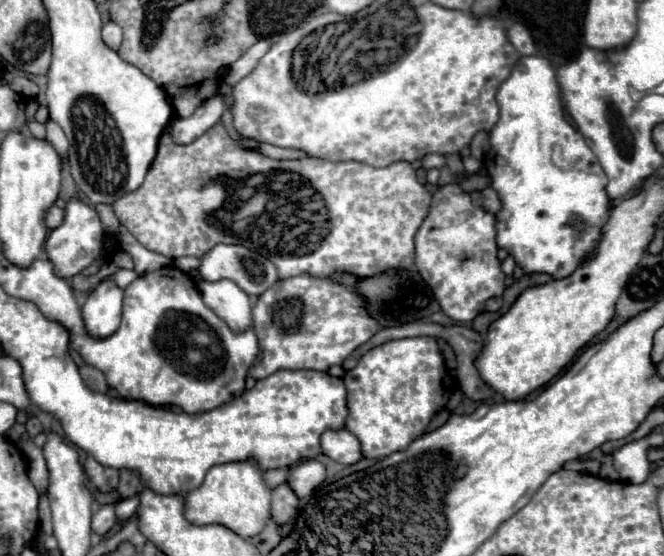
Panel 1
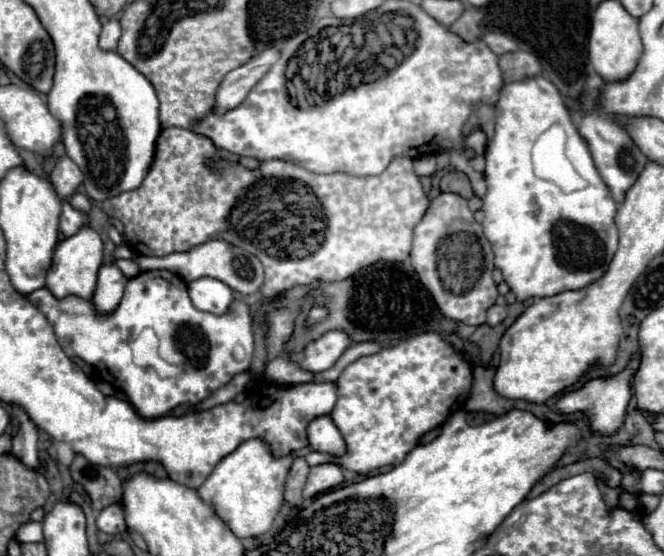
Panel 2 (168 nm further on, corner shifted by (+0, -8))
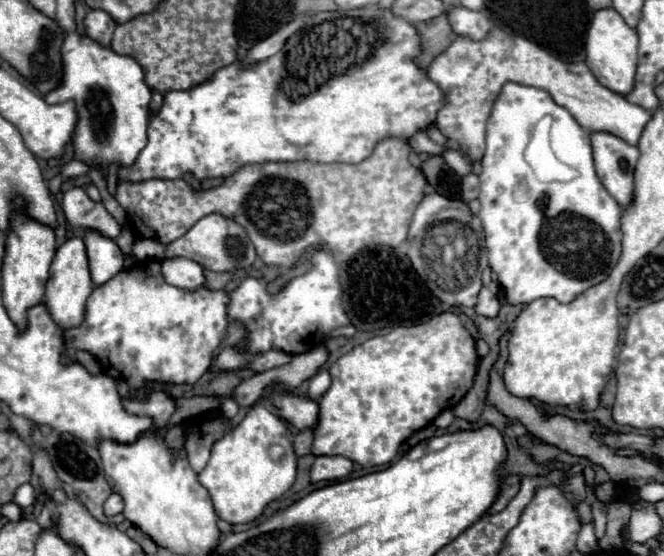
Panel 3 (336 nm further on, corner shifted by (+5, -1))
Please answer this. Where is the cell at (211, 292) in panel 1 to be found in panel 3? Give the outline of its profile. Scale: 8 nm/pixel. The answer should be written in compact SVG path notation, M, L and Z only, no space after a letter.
M163 259L161 261L163 267L163 277L167 283L187 289L187 291L197 291L201 287L205 287L205 271L199 263L191 261L191 259Z

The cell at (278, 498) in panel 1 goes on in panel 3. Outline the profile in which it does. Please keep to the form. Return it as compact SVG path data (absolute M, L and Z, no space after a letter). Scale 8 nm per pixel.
M301 431L299 435L295 435L295 443L293 443L295 455L297 455L297 457L309 455L311 443L313 443L313 431Z

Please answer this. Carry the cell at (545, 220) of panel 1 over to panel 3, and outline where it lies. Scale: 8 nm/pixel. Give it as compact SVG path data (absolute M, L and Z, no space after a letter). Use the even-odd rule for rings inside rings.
M505 83L499 97L495 99L489 123L487 123L487 149L483 155L483 171L479 175L481 191L479 191L479 219L485 231L485 243L489 251L489 265L497 273L501 287L505 289L505 297L509 303L531 303L539 297L553 297L561 303L573 301L579 293L587 291L589 287L607 279L611 267L619 261L621 253L621 231L619 231L619 217L621 205L605 191L601 185L591 157L591 141L589 133L579 127L573 115L559 107L551 95L543 89L519 85L519 83ZM543 117L553 117L553 133L549 135L567 135L567 151L573 159L571 167L579 173L577 179L561 183L549 181L543 183L535 177L535 171L525 161L525 149L531 141L533 129Z

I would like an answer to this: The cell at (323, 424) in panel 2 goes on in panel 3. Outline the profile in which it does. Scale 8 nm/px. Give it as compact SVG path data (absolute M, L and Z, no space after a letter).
M273 387L267 389L267 395L271 395L273 403L279 407L281 415L299 431L303 427L317 427L319 423L319 405L311 399L305 397L291 397L291 395L281 395L273 393Z

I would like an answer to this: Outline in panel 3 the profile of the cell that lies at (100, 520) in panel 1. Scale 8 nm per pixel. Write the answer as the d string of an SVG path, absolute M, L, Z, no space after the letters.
M113 493L113 495L105 501L103 509L105 509L105 515L107 515L107 517L113 517L113 515L121 513L121 511L123 511L123 499L121 499L121 495Z

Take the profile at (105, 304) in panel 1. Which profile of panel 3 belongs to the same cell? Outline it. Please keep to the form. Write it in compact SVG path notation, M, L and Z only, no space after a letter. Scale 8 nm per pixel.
M85 231L83 239L95 285L103 285L107 279L113 279L119 271L123 271L123 253L113 239L107 239L97 231Z

